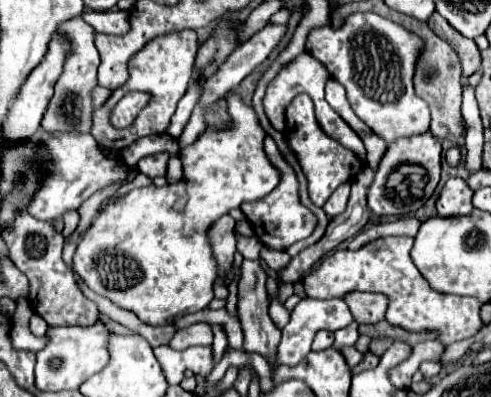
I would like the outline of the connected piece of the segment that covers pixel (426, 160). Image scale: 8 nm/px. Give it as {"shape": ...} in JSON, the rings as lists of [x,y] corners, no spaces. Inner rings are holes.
{"shape":[[[430,132],[388,144],[388,154],[382,158],[368,192],[370,210],[376,216],[402,216],[422,208],[440,182],[440,154],[440,142]]]}

